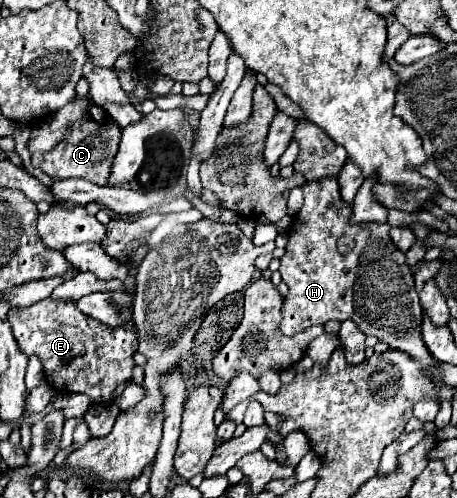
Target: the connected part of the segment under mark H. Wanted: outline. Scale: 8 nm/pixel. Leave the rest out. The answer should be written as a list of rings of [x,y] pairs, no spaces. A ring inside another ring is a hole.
[[[317,181],[317,185],[305,185],[303,187],[303,193],[305,193],[305,201],[303,201],[303,207],[301,211],[295,215],[293,223],[291,223],[291,229],[289,229],[289,243],[285,247],[285,257],[281,259],[281,267],[279,267],[279,273],[283,277],[283,281],[289,285],[289,293],[285,297],[285,303],[283,303],[283,321],[281,321],[281,333],[285,335],[295,335],[299,331],[305,331],[307,327],[313,327],[313,325],[325,325],[329,321],[355,321],[357,327],[365,333],[365,335],[375,335],[381,343],[387,343],[389,349],[395,349],[395,351],[403,351],[403,353],[409,353],[411,359],[415,359],[419,363],[419,369],[429,373],[429,371],[435,371],[439,367],[437,359],[429,353],[429,349],[425,347],[423,343],[423,337],[421,337],[421,321],[423,321],[423,309],[419,305],[419,297],[417,297],[417,291],[415,291],[415,283],[413,283],[413,273],[411,273],[411,267],[405,263],[405,255],[393,245],[391,237],[389,237],[389,225],[349,225],[349,205],[345,205],[341,201],[341,195],[339,195],[339,185],[337,181]]]

